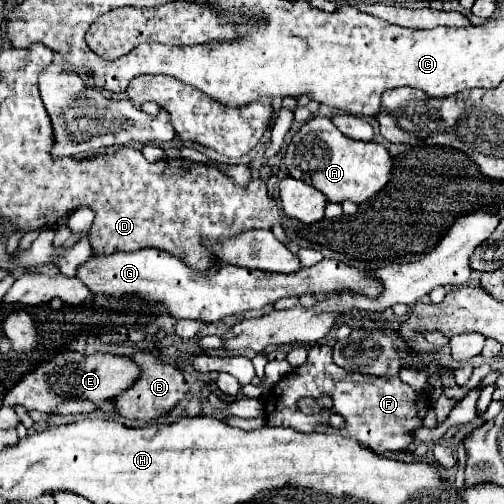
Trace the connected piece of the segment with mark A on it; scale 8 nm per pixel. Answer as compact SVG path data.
M319 116L307 120L293 136L291 144L287 146L285 162L293 178L315 186L319 192L325 194L327 200L339 204L345 200L357 204L369 200L389 182L391 172L391 156L381 144L351 140L343 136L329 118Z

